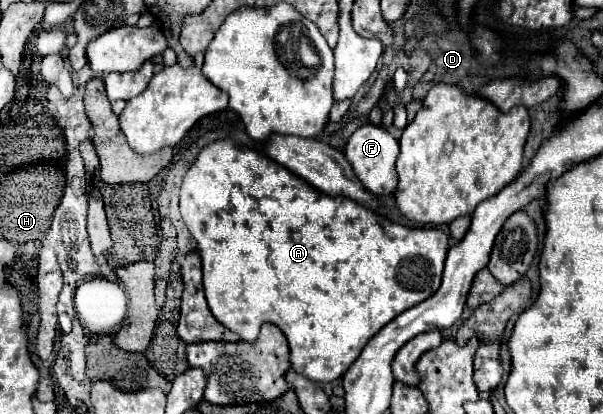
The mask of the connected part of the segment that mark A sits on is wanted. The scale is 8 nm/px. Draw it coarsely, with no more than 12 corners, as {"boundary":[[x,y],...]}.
{"boundary":[[231,139],[179,207],[221,325],[341,379],[441,285],[385,221]]}

